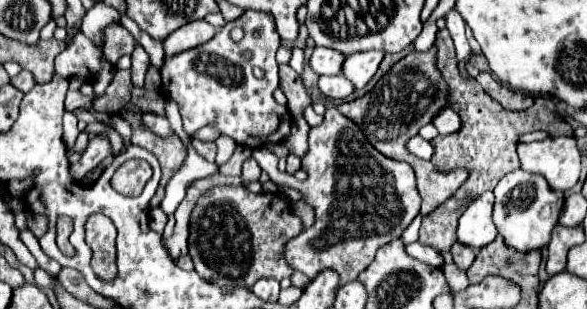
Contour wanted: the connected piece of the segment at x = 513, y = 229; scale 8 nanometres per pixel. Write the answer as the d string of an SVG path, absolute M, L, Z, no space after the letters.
M517 169L505 175L495 187L493 219L495 219L497 231L499 235L505 237L505 243L509 247L515 247L519 251L541 249L549 243L551 231L557 225L559 213L563 209L563 201L565 201L565 195L561 191L551 189L543 175Z

